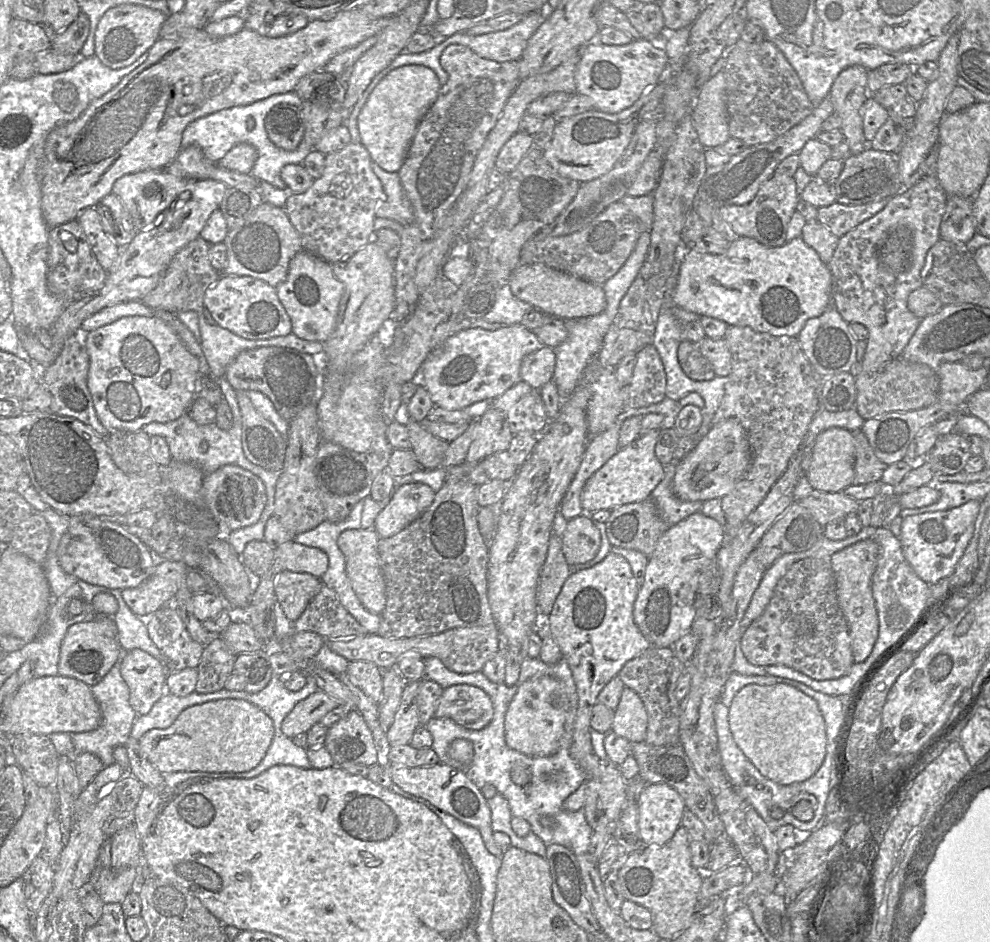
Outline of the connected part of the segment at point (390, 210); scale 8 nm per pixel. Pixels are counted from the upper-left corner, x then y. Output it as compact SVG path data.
M372 161L371 168L382 183L385 199L376 208L376 218L394 220L402 226L413 222L414 213L404 188L402 187L399 173L386 172Z

